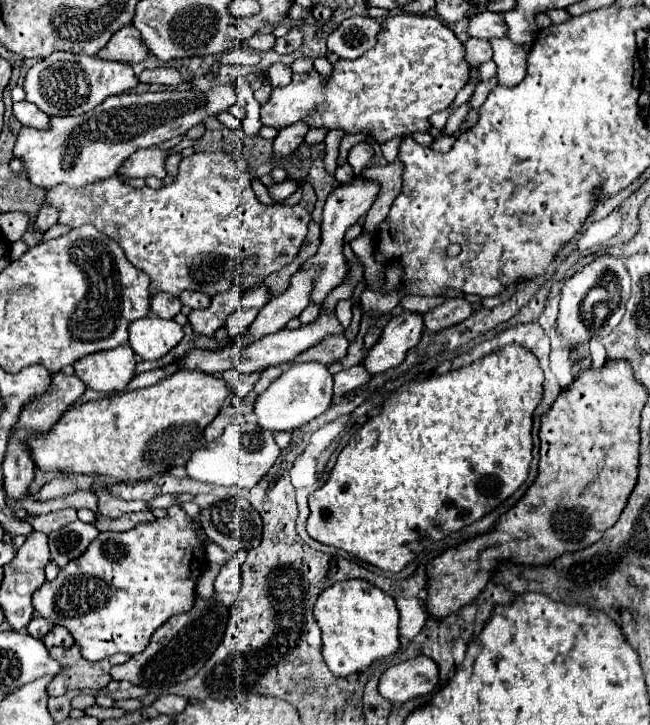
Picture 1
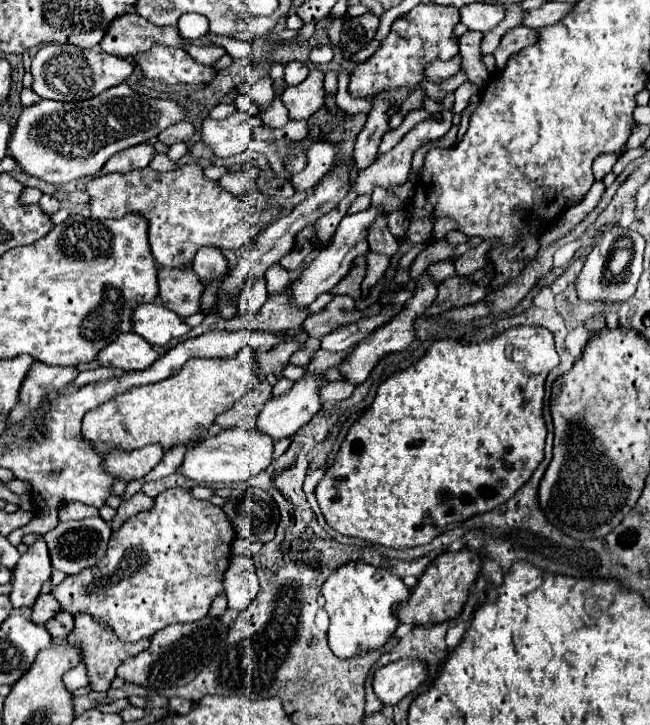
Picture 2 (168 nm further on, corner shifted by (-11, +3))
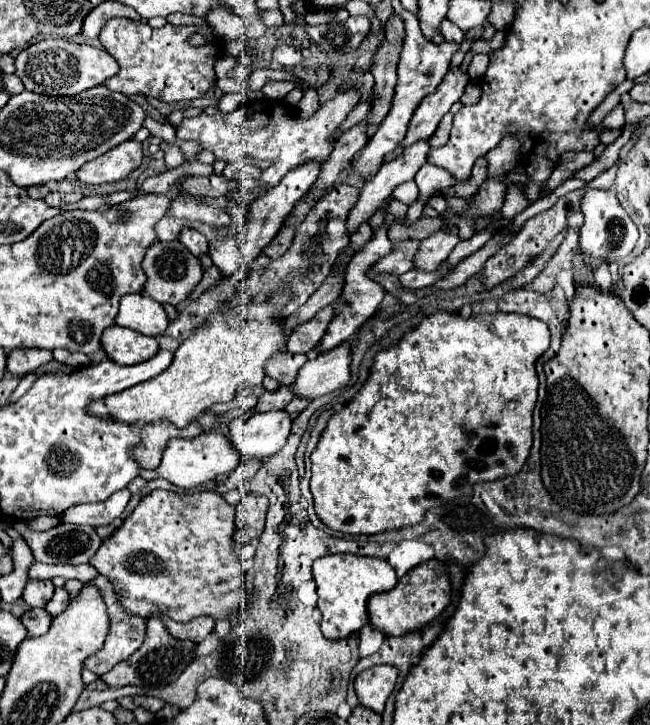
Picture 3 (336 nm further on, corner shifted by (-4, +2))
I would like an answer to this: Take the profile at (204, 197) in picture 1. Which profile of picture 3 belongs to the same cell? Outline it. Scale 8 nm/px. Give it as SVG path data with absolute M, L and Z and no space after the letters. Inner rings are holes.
M183 194L185 198L177 198L165 218L157 224L155 232L157 232L157 240L177 240L177 234L187 228L189 222L205 222L211 226L229 226L231 216L225 214L223 210L219 210L217 206L209 206L199 202L197 198L191 198L189 194Z

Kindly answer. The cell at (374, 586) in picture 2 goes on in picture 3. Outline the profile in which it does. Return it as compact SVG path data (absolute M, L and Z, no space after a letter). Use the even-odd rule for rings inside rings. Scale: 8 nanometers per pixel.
M333 554L317 558L313 562L313 578L319 594L317 608L323 614L321 630L331 640L351 636L359 632L361 626L369 624L367 618L369 596L377 592L387 592L397 584L395 570L387 560L371 556L355 556L355 554Z

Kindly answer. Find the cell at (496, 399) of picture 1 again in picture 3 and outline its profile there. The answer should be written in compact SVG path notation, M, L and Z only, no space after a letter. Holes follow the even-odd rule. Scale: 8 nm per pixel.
M437 310L425 316L419 326L405 332L397 344L393 344L391 348L379 350L373 360L373 366L369 368L367 382L361 386L355 398L339 414L329 418L325 430L319 436L317 448L311 454L311 494L313 494L315 512L321 518L321 522L343 534L377 534L385 530L395 530L409 524L417 524L419 518L423 518L425 510L445 502L445 498L441 496L455 498L459 494L469 494L471 486L479 480L499 480L499 478L517 474L523 468L533 444L531 414L537 400L535 360L547 348L549 348L549 328L545 322L537 318L517 314L517 312L471 314L469 318L463 318L459 312Z

